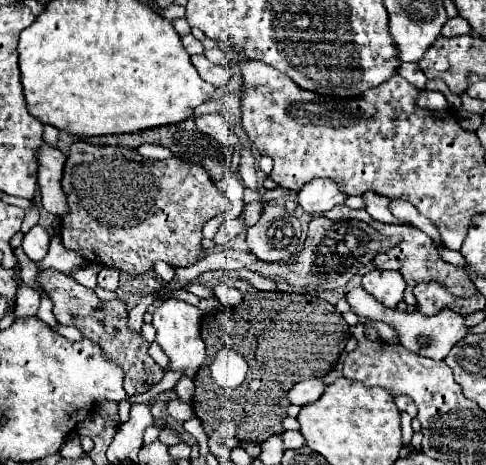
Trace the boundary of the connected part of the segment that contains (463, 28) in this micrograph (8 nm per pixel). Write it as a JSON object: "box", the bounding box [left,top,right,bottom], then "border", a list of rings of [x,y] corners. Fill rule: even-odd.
{"box":[442,17,470,37],"border":[[[462,17],[448,19],[446,25],[442,27],[442,35],[444,37],[458,37],[458,35],[468,35],[468,33],[470,33],[470,25]]]}

